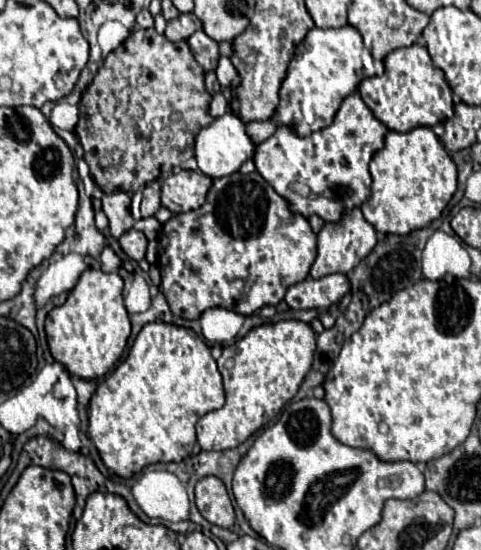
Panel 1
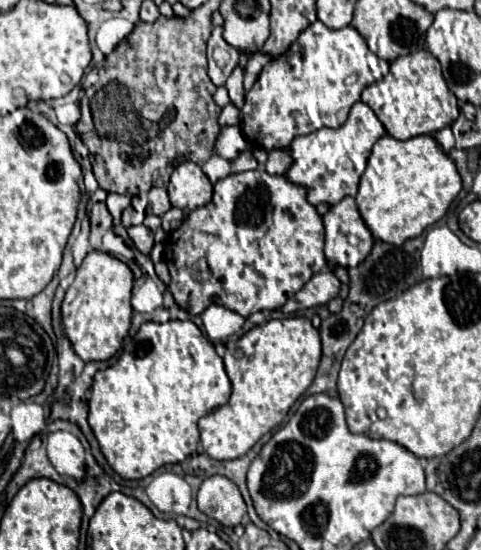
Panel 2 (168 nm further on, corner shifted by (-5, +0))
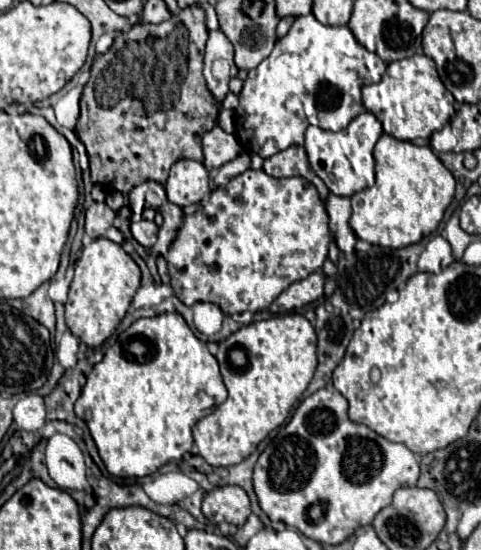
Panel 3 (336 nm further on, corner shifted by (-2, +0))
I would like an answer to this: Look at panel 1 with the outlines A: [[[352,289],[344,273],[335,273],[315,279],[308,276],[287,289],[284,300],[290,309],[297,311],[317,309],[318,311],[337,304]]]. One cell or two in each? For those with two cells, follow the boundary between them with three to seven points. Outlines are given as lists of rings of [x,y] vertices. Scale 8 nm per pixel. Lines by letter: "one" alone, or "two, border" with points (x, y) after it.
A: one

